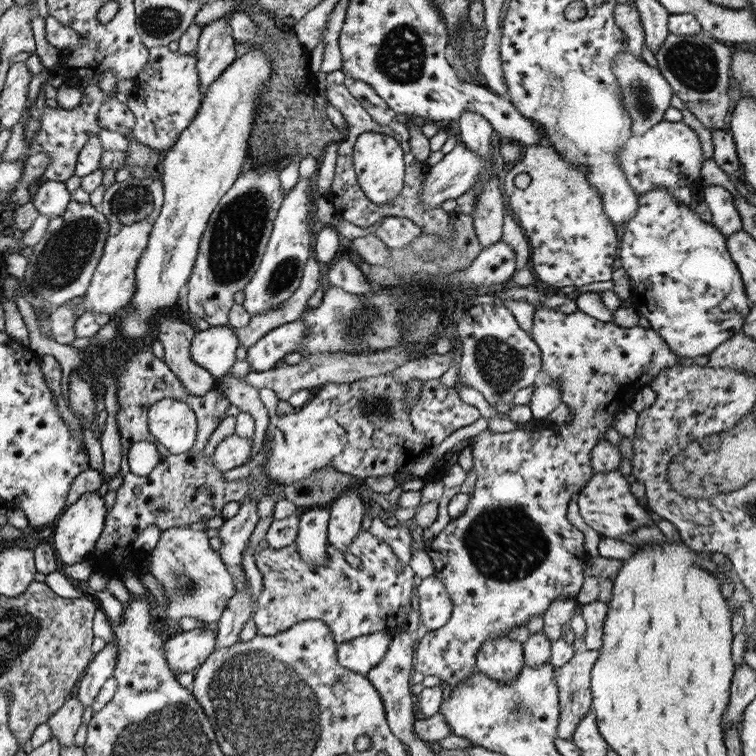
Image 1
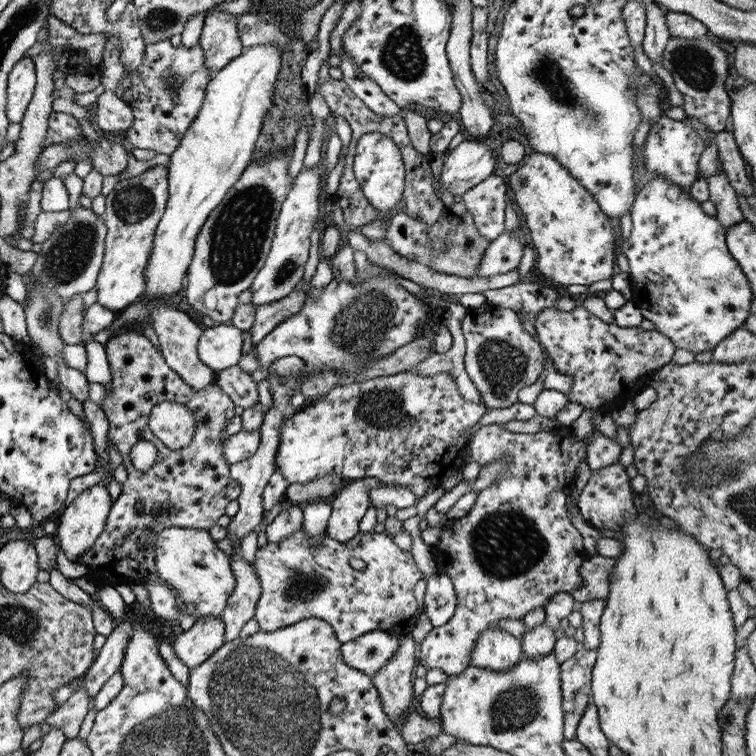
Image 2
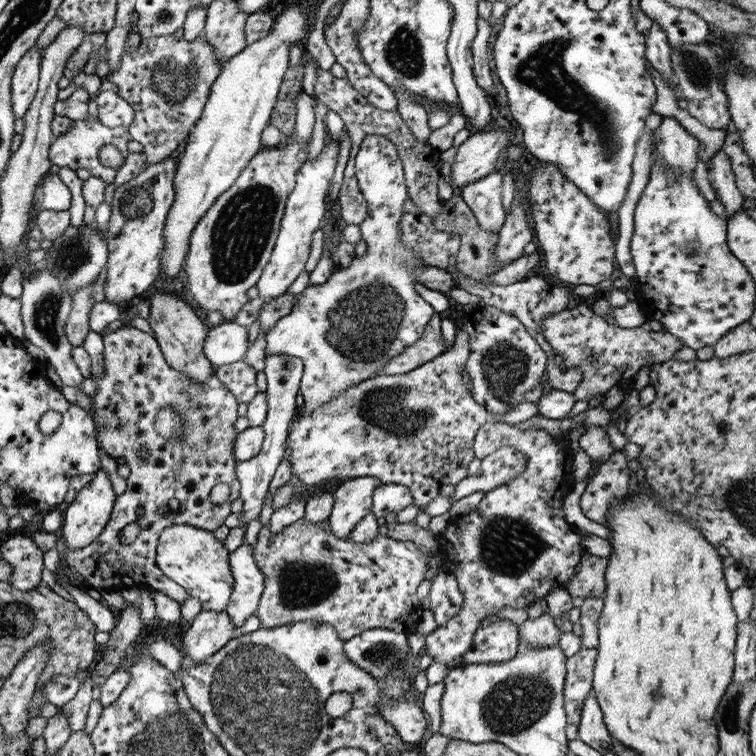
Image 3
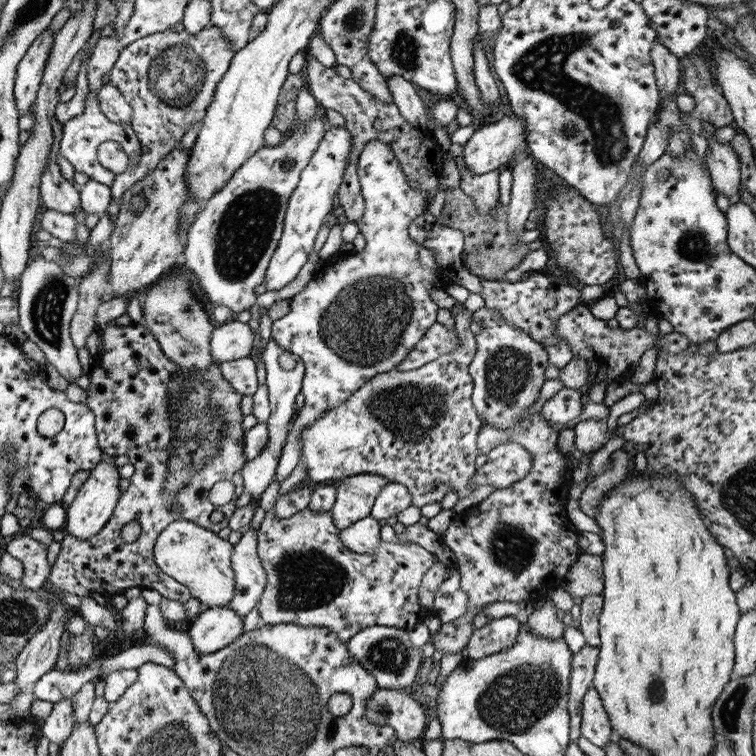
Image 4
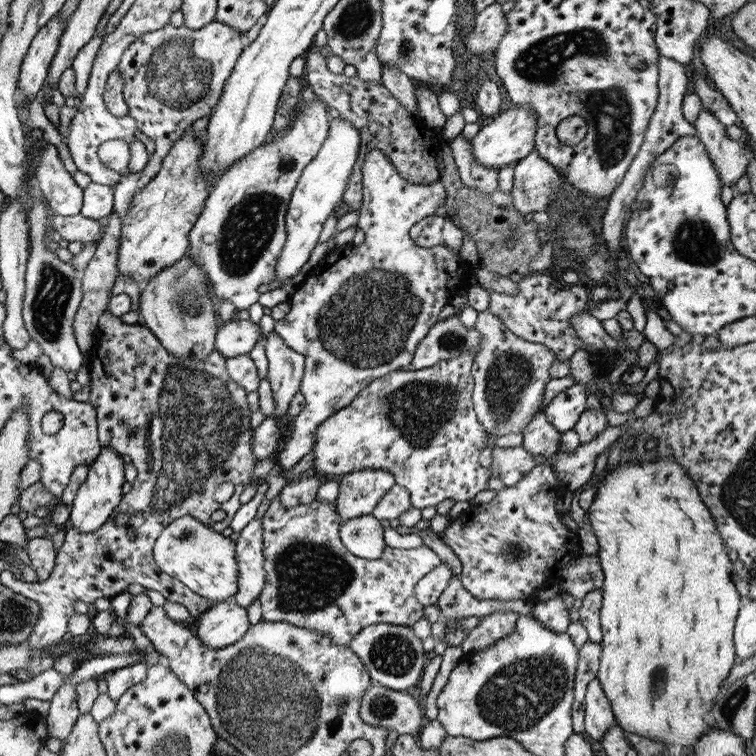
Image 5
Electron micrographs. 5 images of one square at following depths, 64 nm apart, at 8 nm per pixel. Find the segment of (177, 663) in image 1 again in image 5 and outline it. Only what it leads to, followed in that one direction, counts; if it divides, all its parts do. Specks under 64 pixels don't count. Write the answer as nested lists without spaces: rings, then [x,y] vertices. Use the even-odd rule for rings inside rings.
[[[227,599],[200,614],[195,636],[209,648],[218,649],[239,640],[249,626],[247,609]]]

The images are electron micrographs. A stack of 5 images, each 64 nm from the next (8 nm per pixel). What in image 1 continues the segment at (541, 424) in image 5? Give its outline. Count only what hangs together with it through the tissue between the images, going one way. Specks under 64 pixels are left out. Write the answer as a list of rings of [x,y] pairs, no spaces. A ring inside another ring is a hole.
[[[539,307],[532,312],[530,332],[541,356],[540,370],[549,376],[560,401],[571,408],[574,415],[563,425],[537,428],[528,436],[519,429],[503,433],[484,429],[472,437],[468,453],[477,475],[474,491],[463,513],[449,519],[433,541],[425,543],[425,551],[434,566],[432,575],[443,583],[452,611],[441,628],[428,630],[419,640],[413,661],[414,672],[438,676],[451,687],[458,686],[458,682],[476,670],[474,656],[485,639],[506,636],[509,628],[526,626],[531,616],[542,616],[553,599],[571,599],[579,592],[582,564],[588,554],[583,549],[583,535],[565,517],[567,504],[591,478],[591,448],[606,440],[604,432],[611,426],[613,417],[629,407],[635,395],[677,360],[651,329],[620,328],[611,322],[599,322],[578,309],[564,314]]]

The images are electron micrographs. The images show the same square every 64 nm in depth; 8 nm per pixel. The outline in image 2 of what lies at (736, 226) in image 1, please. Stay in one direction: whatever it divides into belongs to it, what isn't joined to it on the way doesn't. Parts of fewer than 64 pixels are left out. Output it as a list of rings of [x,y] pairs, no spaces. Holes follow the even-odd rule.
[[[721,168],[719,173],[709,176],[706,182],[708,183],[709,200],[717,209],[714,217],[724,226],[724,229],[743,220],[737,205],[736,192],[731,188],[725,171]]]

